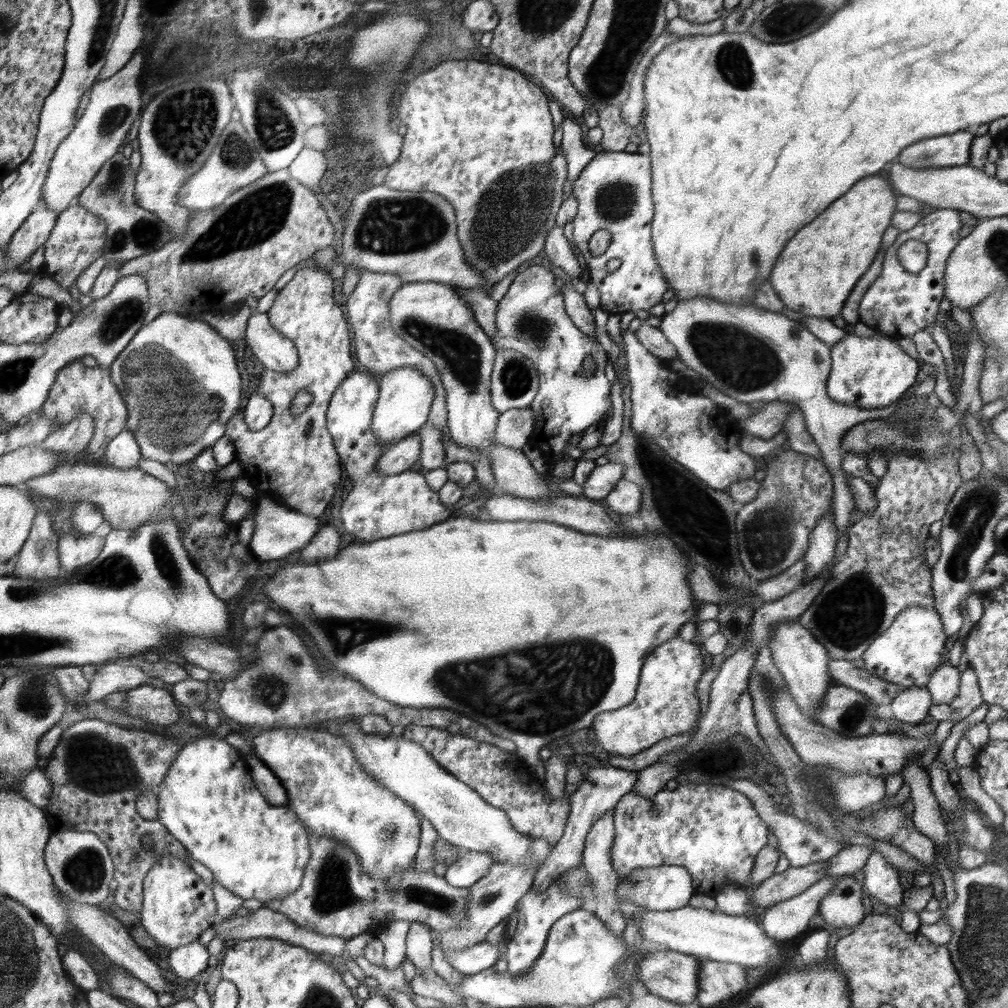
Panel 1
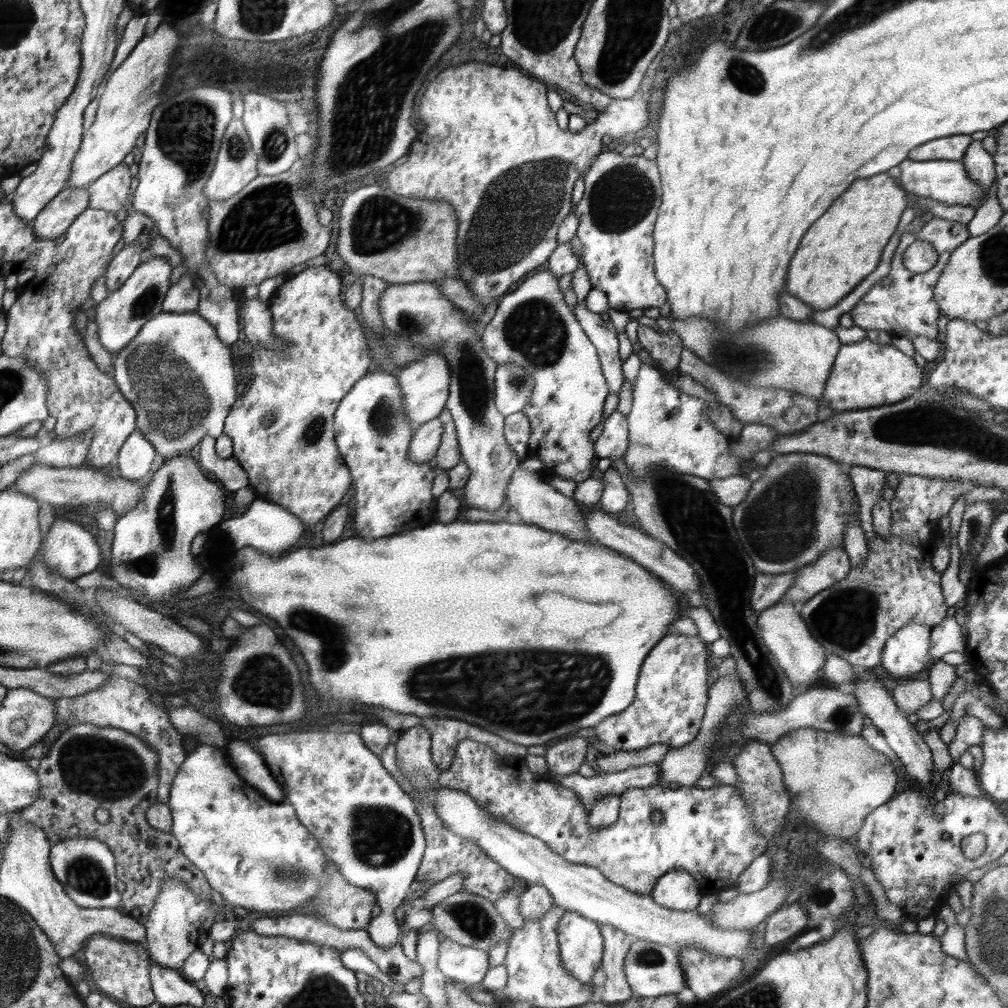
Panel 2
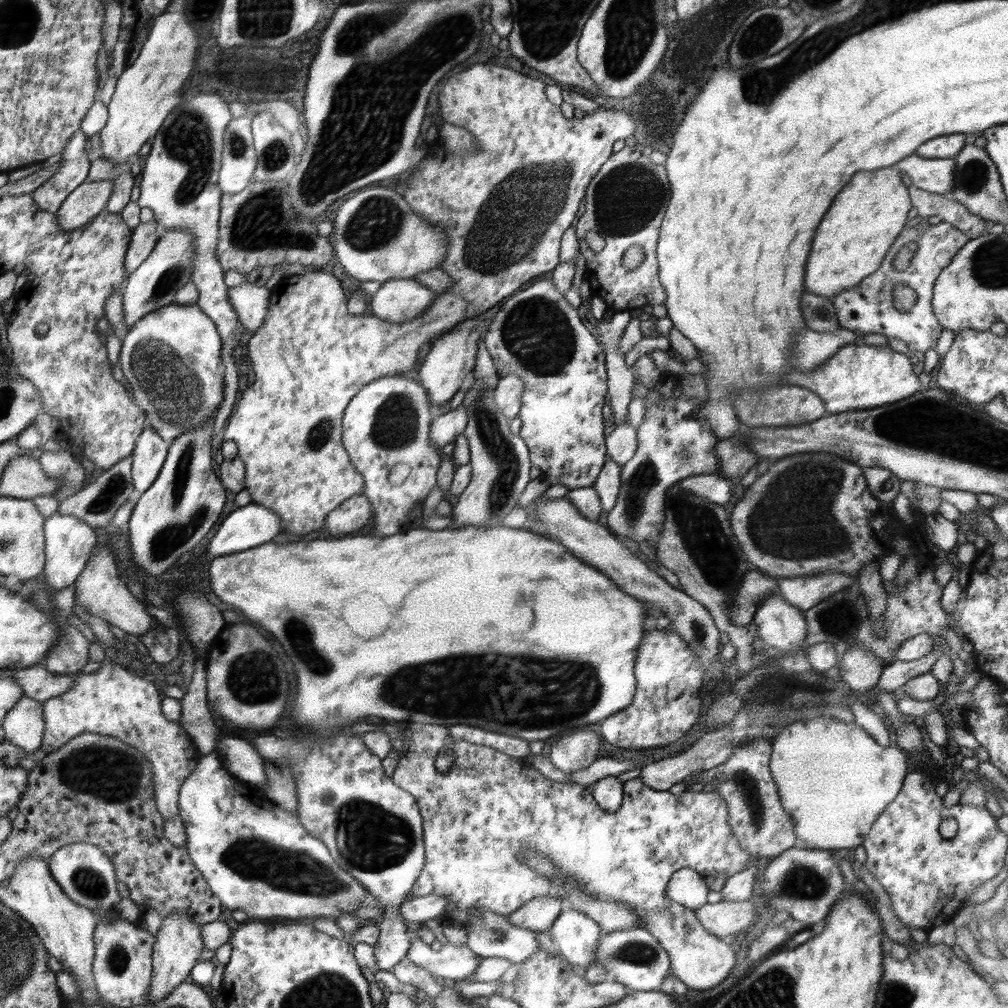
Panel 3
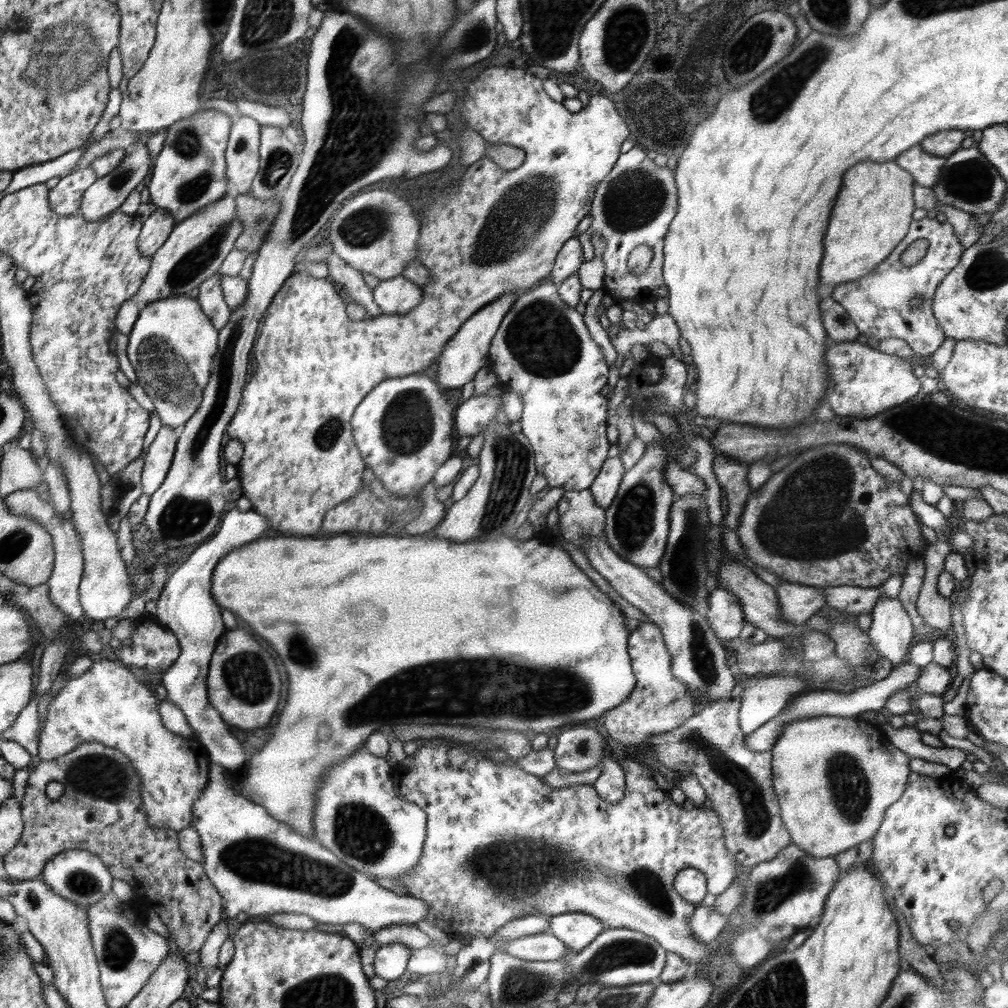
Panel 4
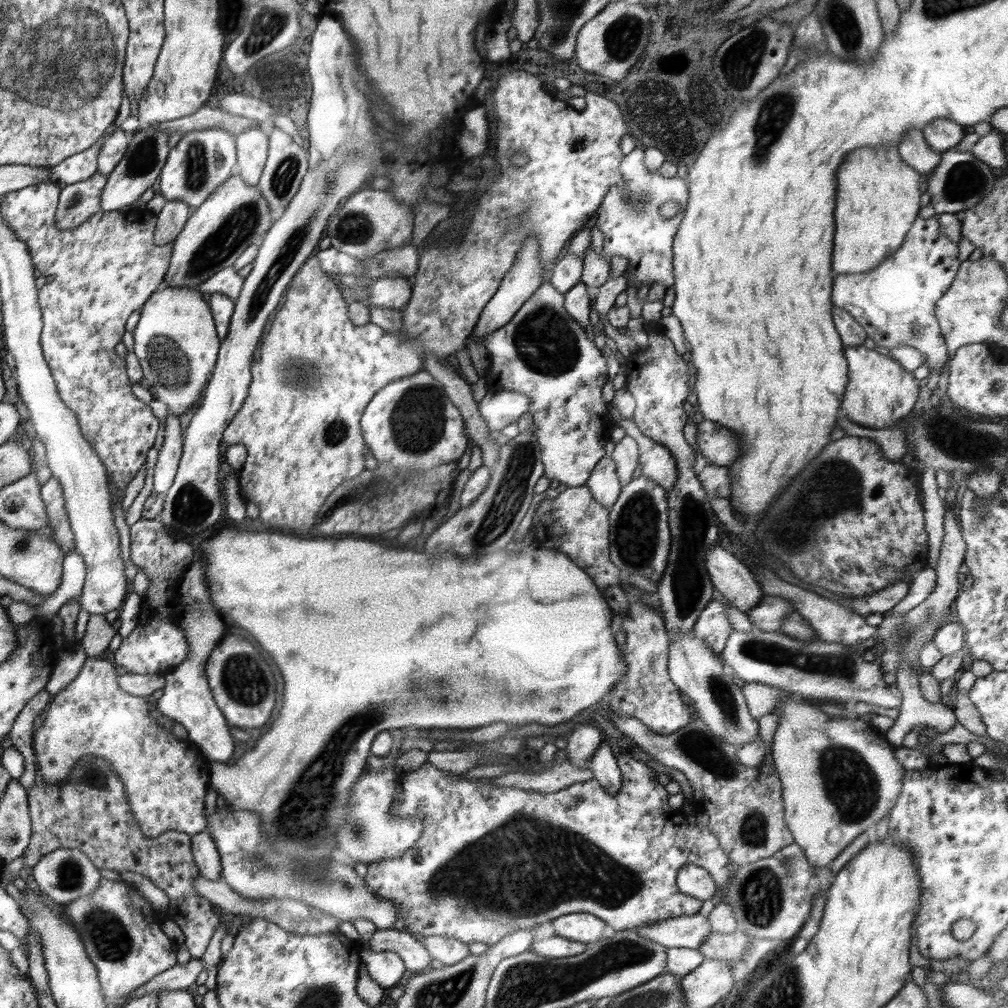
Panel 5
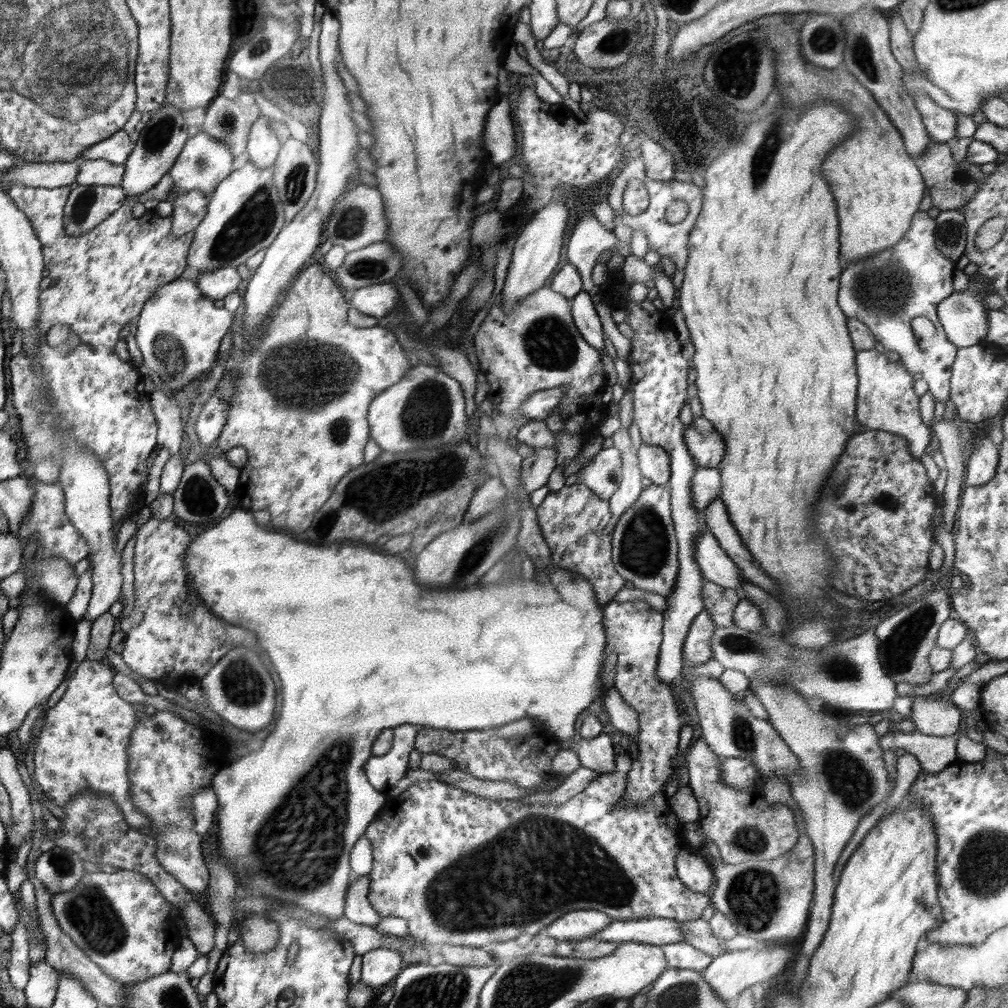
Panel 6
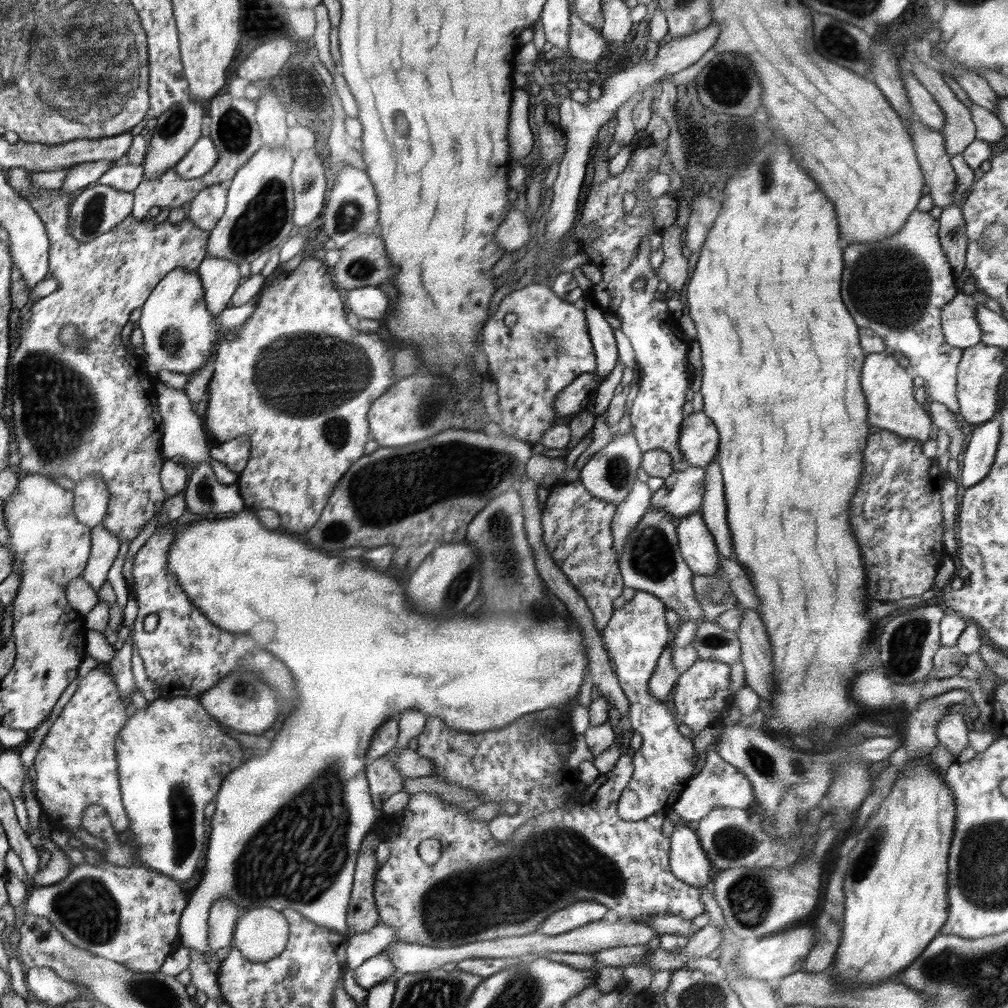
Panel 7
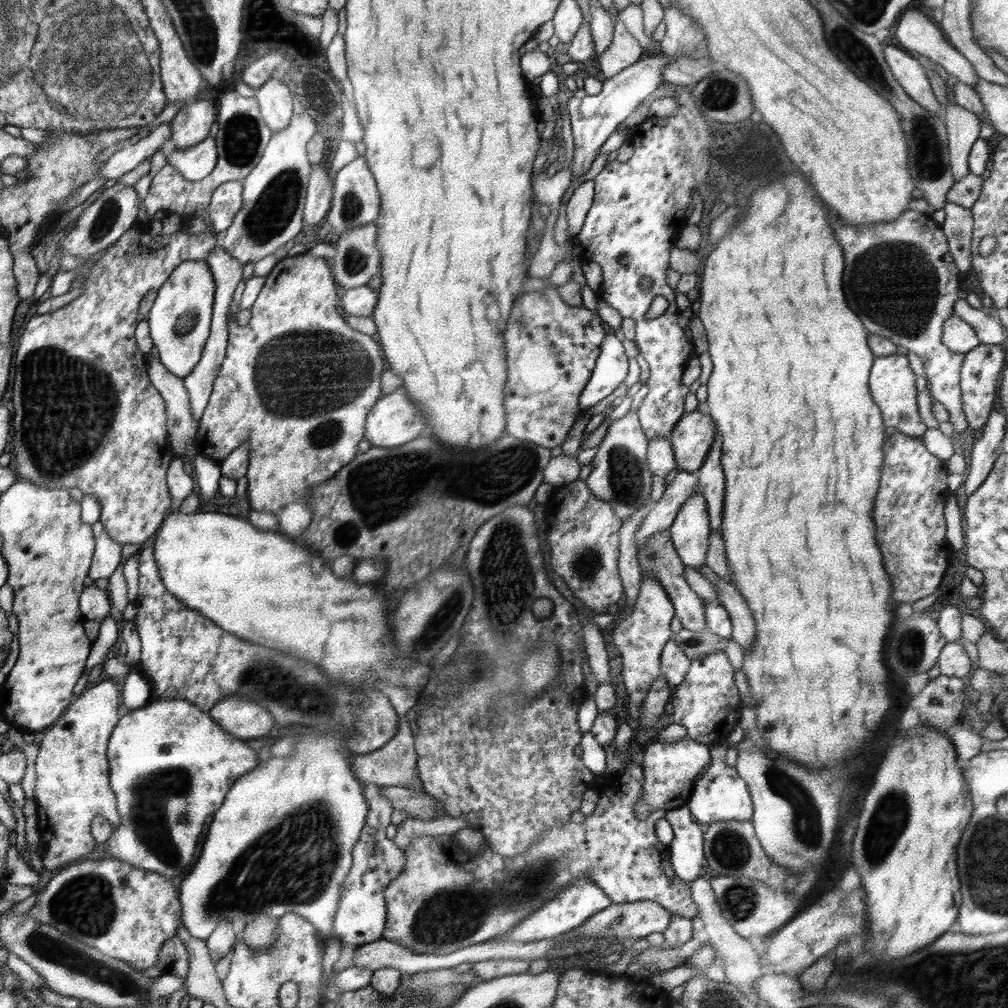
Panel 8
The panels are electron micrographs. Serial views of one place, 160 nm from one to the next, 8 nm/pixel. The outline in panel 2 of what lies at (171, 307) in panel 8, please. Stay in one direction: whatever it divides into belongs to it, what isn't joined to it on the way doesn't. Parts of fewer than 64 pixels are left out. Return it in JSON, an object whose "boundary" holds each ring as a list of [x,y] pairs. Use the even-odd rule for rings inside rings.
{"boundary":[[[195,311],[155,314],[142,325],[132,342],[120,350],[112,371],[117,388],[136,412],[137,429],[164,460],[190,452],[204,435],[212,438],[222,435],[225,419],[238,398],[231,347],[222,343],[214,327]]]}

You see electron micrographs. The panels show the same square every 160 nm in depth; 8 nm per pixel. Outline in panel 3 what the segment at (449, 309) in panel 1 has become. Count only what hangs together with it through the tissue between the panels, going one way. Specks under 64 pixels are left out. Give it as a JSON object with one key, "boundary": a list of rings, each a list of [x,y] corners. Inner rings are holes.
{"boundary":[[[415,278],[384,281],[376,294],[368,296],[370,310],[383,321],[402,324],[427,311],[437,293]],[[474,376],[474,383],[465,389],[460,406],[468,414],[464,436],[468,439],[471,480],[462,494],[452,502],[452,523],[448,527],[501,526],[504,517],[518,506],[518,499],[530,482],[531,460],[523,438],[512,434],[510,420],[500,413],[492,390],[483,388]]]}

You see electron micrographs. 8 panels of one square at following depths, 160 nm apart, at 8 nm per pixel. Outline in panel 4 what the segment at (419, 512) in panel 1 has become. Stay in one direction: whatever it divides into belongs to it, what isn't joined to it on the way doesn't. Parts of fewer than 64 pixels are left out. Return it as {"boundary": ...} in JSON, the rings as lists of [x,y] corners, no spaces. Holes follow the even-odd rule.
{"boundary":[[[423,373],[380,382],[362,398],[351,419],[365,468],[370,468],[385,490],[396,496],[420,492],[440,465],[452,457],[456,441],[454,412],[435,380]]]}

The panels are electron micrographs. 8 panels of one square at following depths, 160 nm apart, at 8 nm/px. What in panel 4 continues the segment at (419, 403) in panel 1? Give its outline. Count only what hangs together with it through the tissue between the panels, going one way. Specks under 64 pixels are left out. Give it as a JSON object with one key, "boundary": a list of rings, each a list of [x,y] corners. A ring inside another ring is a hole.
{"boundary":[[[512,291],[501,294],[495,301],[480,307],[463,325],[460,330],[453,334],[450,341],[444,344],[444,351],[438,355],[438,367],[436,372],[436,384],[445,385],[446,388],[463,387],[468,382],[473,381],[477,371],[490,364],[489,349],[492,338],[496,334],[501,320],[506,313],[512,308],[518,298],[518,291]]]}

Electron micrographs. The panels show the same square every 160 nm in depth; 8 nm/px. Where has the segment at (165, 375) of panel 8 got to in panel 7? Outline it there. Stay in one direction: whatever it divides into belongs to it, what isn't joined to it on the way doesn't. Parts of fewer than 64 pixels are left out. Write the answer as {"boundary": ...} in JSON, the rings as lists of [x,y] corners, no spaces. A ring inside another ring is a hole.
{"boundary":[[[153,378],[158,402],[159,412],[163,421],[163,435],[161,438],[161,453],[167,459],[188,459],[197,462],[210,462],[212,470],[220,484],[229,486],[237,483],[239,474],[229,470],[221,462],[209,456],[212,444],[207,441],[207,436],[203,431],[203,420],[198,417],[190,407],[189,398],[182,389],[166,386],[158,378]]]}

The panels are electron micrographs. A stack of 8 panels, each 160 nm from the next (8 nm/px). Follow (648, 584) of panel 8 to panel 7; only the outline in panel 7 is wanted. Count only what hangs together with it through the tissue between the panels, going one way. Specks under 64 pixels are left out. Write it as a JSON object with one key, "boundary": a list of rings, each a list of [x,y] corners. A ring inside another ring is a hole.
{"boundary":[[[636,591],[631,600],[617,604],[607,625],[600,631],[603,645],[614,663],[619,685],[628,697],[630,726],[643,738],[640,749],[632,757],[634,770],[630,782],[620,795],[617,811],[624,821],[639,822],[659,810],[671,808],[684,790],[698,759],[693,738],[678,731],[671,704],[649,693],[649,680],[658,659],[669,643],[671,632],[664,616],[665,604],[653,594]]]}

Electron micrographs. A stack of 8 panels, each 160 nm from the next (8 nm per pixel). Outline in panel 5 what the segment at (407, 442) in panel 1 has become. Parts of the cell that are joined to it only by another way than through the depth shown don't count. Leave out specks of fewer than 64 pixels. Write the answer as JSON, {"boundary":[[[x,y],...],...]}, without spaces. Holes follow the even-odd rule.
{"boundary":[[[494,391],[486,393],[478,403],[478,412],[485,419],[491,431],[499,430],[517,422],[522,415],[529,413],[530,398],[521,392]]]}

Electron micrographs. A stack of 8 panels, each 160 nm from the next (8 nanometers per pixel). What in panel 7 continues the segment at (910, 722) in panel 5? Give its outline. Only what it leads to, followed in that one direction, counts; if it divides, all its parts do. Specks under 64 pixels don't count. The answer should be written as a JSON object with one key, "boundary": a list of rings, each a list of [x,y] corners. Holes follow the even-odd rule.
{"boundary":[[[951,709],[943,713],[943,717],[936,723],[938,723],[936,736],[939,744],[946,747],[957,760],[958,754],[969,746],[969,730],[964,715],[958,713],[956,709]]]}

